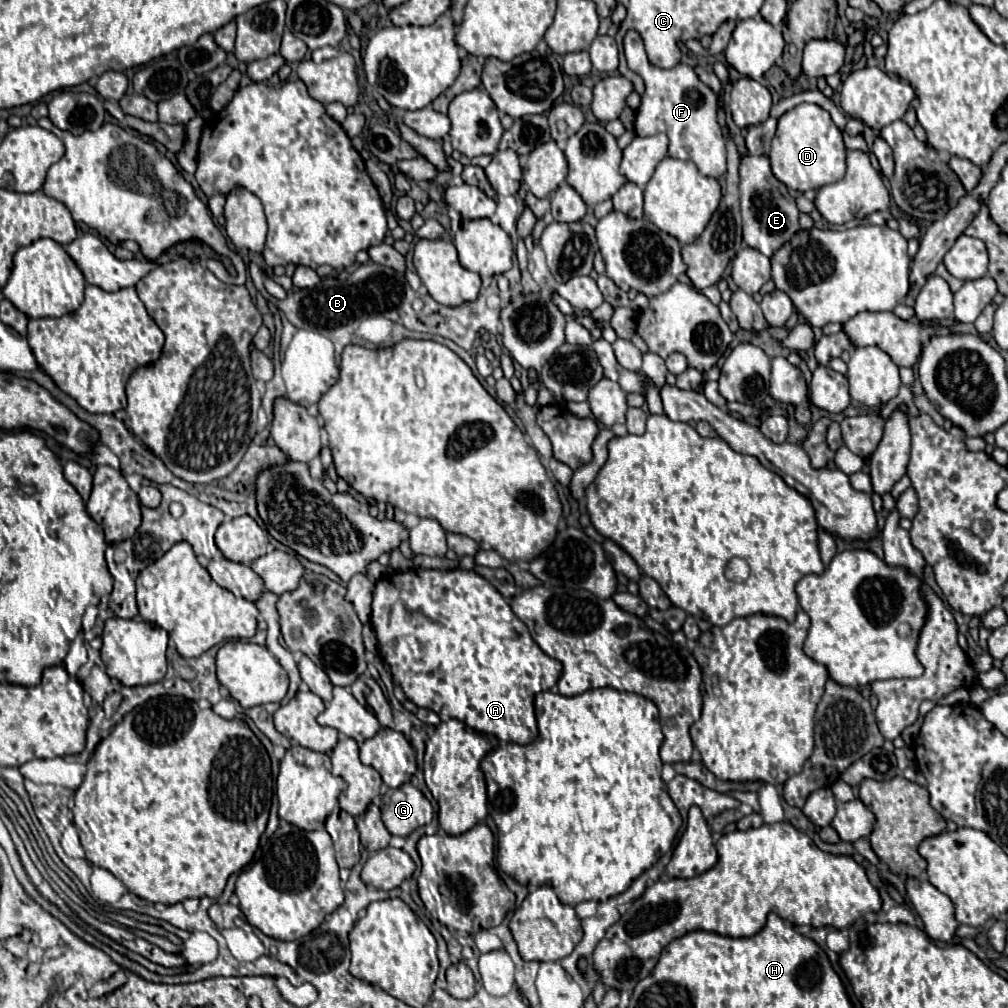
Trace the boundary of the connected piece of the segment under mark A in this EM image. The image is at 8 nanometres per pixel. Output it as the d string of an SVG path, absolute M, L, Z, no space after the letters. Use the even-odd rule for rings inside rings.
M412 568L380 578L374 590L370 622L378 638L378 652L390 666L392 680L418 708L428 708L436 714L446 710L450 718L462 720L470 728L506 742L528 744L536 740L534 696L556 686L562 664L540 650L504 596L474 570Z

